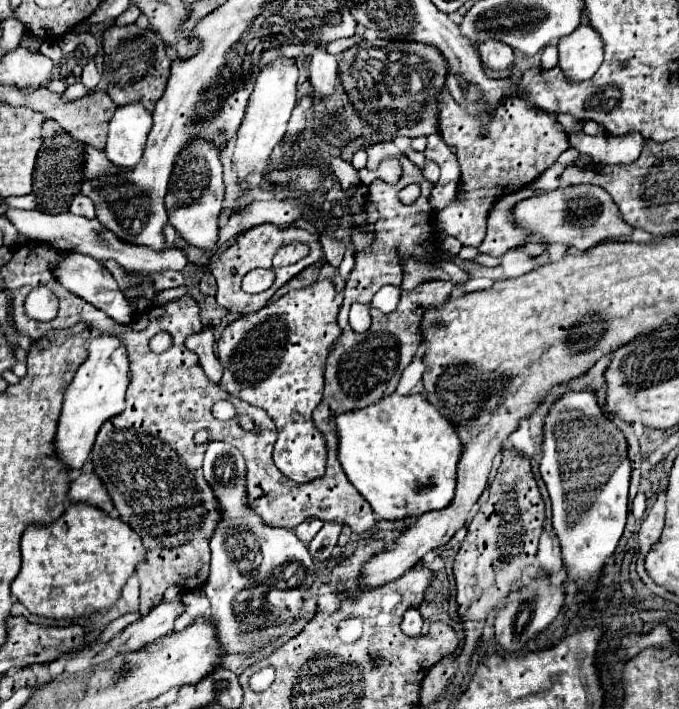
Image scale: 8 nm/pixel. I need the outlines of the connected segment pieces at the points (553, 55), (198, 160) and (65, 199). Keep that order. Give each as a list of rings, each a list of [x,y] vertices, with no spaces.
[[[547,45],[543,49],[543,55],[541,55],[541,67],[543,69],[553,69],[557,65],[557,47],[555,45]]]
[[[195,139],[187,143],[177,159],[169,179],[169,191],[165,197],[165,207],[169,213],[169,223],[175,227],[177,235],[189,245],[199,249],[211,249],[219,235],[219,211],[223,201],[223,165],[219,159],[219,149],[213,141]]]
[[[51,118],[46,119],[42,125],[42,136],[46,140],[46,143],[44,143],[46,147],[41,149],[41,153],[37,157],[35,175],[33,175],[33,195],[37,197],[37,209],[45,211],[45,213],[65,213],[65,211],[69,211],[69,205],[71,205],[73,197],[79,193],[79,185],[81,185],[85,145],[81,141],[67,137],[67,133],[62,132],[61,126]]]

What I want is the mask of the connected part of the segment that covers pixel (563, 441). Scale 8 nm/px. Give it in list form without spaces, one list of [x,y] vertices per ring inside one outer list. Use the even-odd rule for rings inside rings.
[[[595,389],[567,391],[553,403],[543,423],[539,473],[551,497],[553,529],[561,541],[567,577],[585,581],[587,593],[593,593],[605,559],[623,535],[631,481],[625,435],[603,415]]]

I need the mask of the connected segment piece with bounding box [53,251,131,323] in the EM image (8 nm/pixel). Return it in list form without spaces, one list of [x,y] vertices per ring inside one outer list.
[[[61,251],[63,259],[57,261],[53,265],[53,275],[55,279],[73,295],[85,299],[87,303],[91,303],[93,307],[105,311],[113,321],[117,323],[129,323],[131,321],[131,313],[129,313],[129,301],[125,301],[117,281],[113,279],[113,275],[93,257],[87,257],[83,253],[75,253],[75,251]]]

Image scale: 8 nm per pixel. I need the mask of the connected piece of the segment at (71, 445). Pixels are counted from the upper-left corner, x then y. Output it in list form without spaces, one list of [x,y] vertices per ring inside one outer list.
[[[93,333],[87,349],[89,349],[87,361],[77,369],[73,381],[65,391],[63,411],[59,417],[57,439],[55,439],[57,457],[61,457],[61,461],[73,471],[79,471],[87,461],[99,429],[109,419],[123,413],[125,391],[131,379],[127,347],[121,339],[109,333]]]

